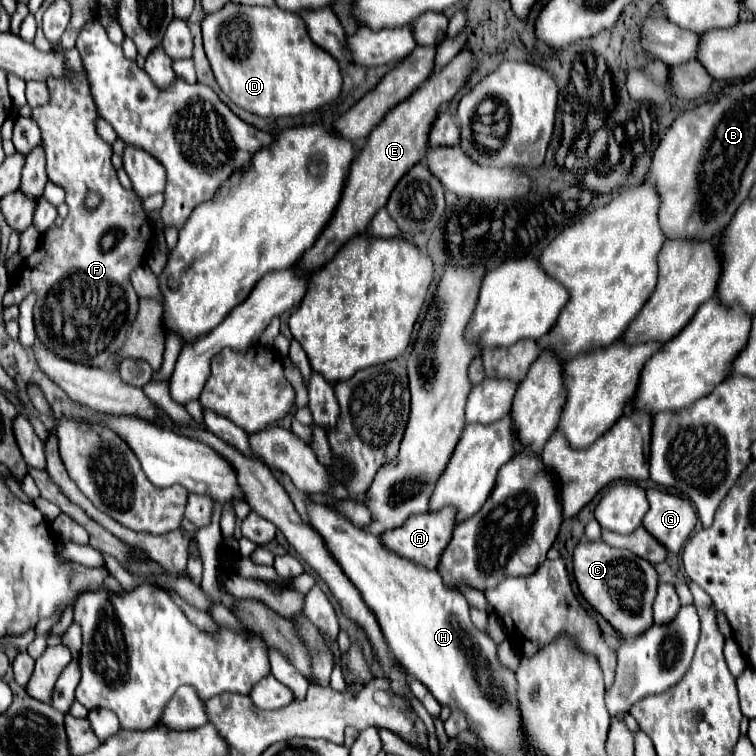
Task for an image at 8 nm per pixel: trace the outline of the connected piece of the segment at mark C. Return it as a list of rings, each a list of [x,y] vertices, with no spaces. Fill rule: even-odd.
[[[580,542],[574,548],[574,578],[588,604],[600,612],[624,638],[640,636],[652,626],[652,602],[658,590],[654,566],[630,550],[612,548],[606,542]]]

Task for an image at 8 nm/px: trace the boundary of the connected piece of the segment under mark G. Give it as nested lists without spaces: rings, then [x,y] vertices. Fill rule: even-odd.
[[[650,488],[646,490],[650,510],[644,516],[644,528],[656,536],[672,554],[678,554],[690,532],[696,526],[696,510],[690,500],[670,492]]]

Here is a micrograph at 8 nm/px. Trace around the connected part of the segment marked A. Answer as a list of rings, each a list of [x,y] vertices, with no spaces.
[[[448,508],[444,512],[426,512],[426,514],[410,516],[402,526],[382,532],[380,540],[382,540],[384,548],[390,548],[398,556],[402,556],[414,564],[420,564],[428,570],[436,570],[440,552],[448,546],[454,526],[456,526],[456,520],[452,520],[452,508]]]

